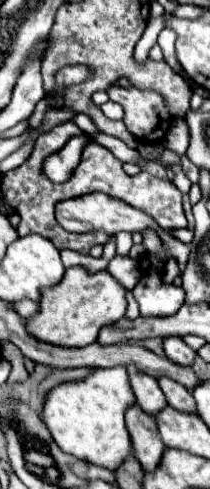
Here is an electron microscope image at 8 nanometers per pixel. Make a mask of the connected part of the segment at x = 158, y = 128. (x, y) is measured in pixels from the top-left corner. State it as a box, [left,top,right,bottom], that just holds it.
[108,85,170,141]

